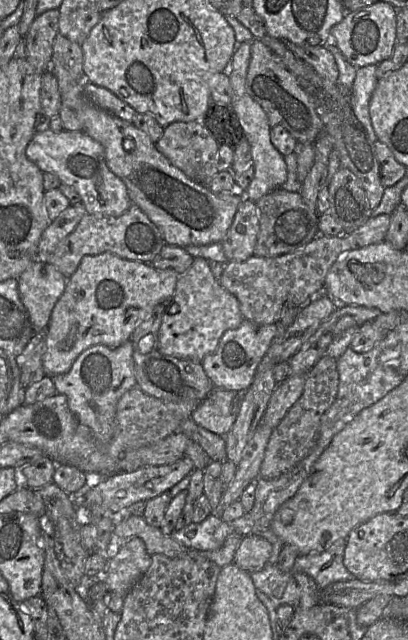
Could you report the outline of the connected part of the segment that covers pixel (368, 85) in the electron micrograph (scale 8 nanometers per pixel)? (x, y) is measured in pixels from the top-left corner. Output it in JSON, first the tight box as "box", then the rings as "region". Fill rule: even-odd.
{"box":[350,65,379,142],"region":[[[368,65],[357,68],[353,87],[350,92],[350,104],[355,116],[366,129],[372,142],[379,141],[371,123],[369,104],[377,85],[377,66]]]}

